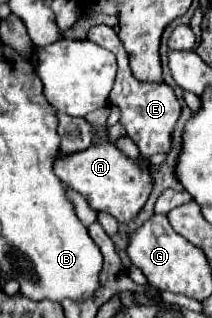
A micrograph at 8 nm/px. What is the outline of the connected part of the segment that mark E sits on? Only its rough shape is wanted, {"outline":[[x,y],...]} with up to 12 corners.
{"outline":[[117,32],[89,40],[117,56],[109,104],[141,156],[167,154],[181,104],[165,82],[139,82]]}

